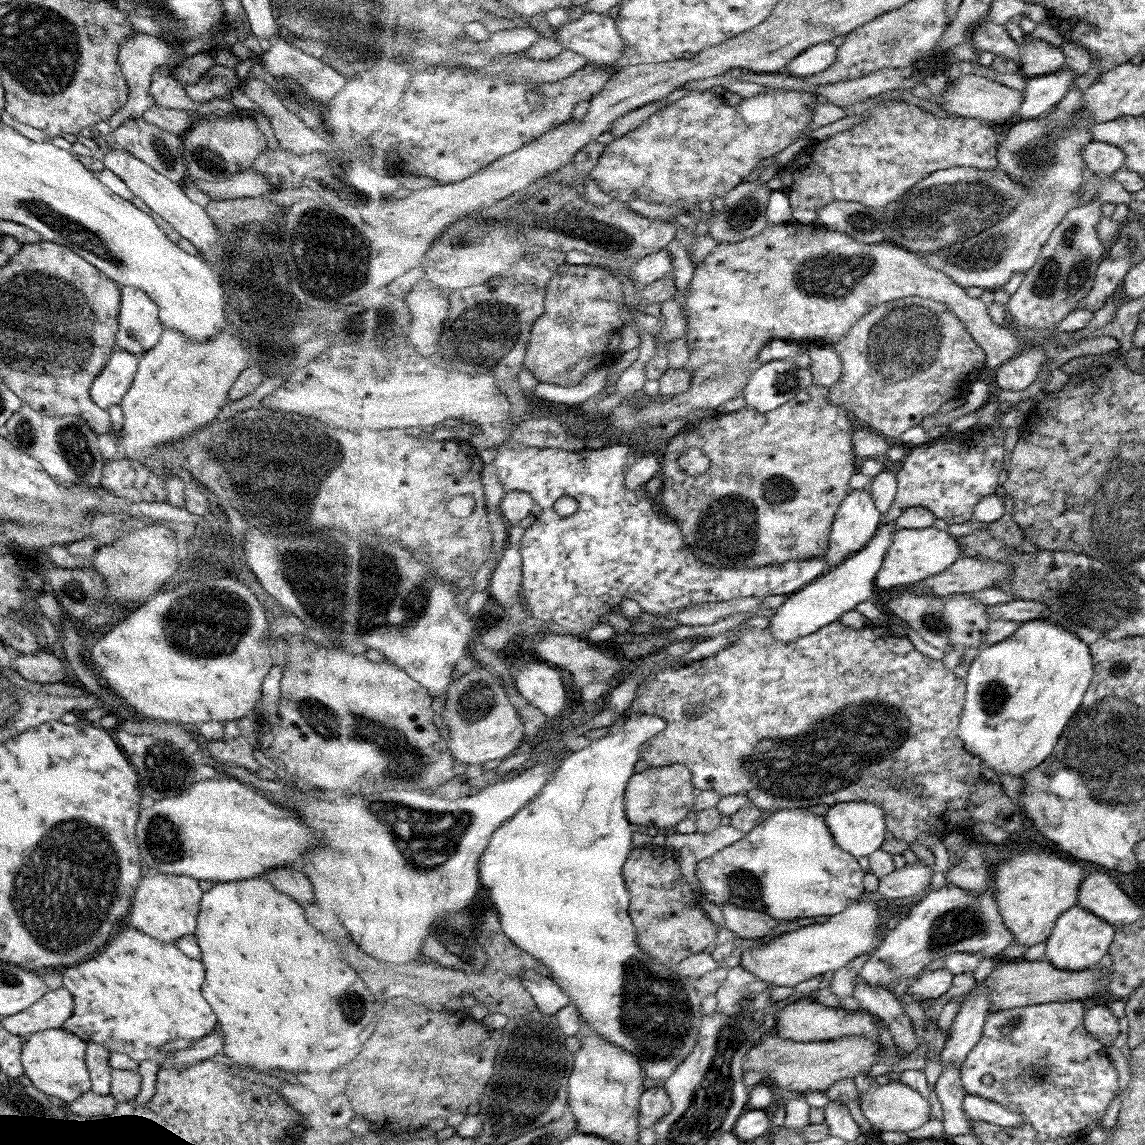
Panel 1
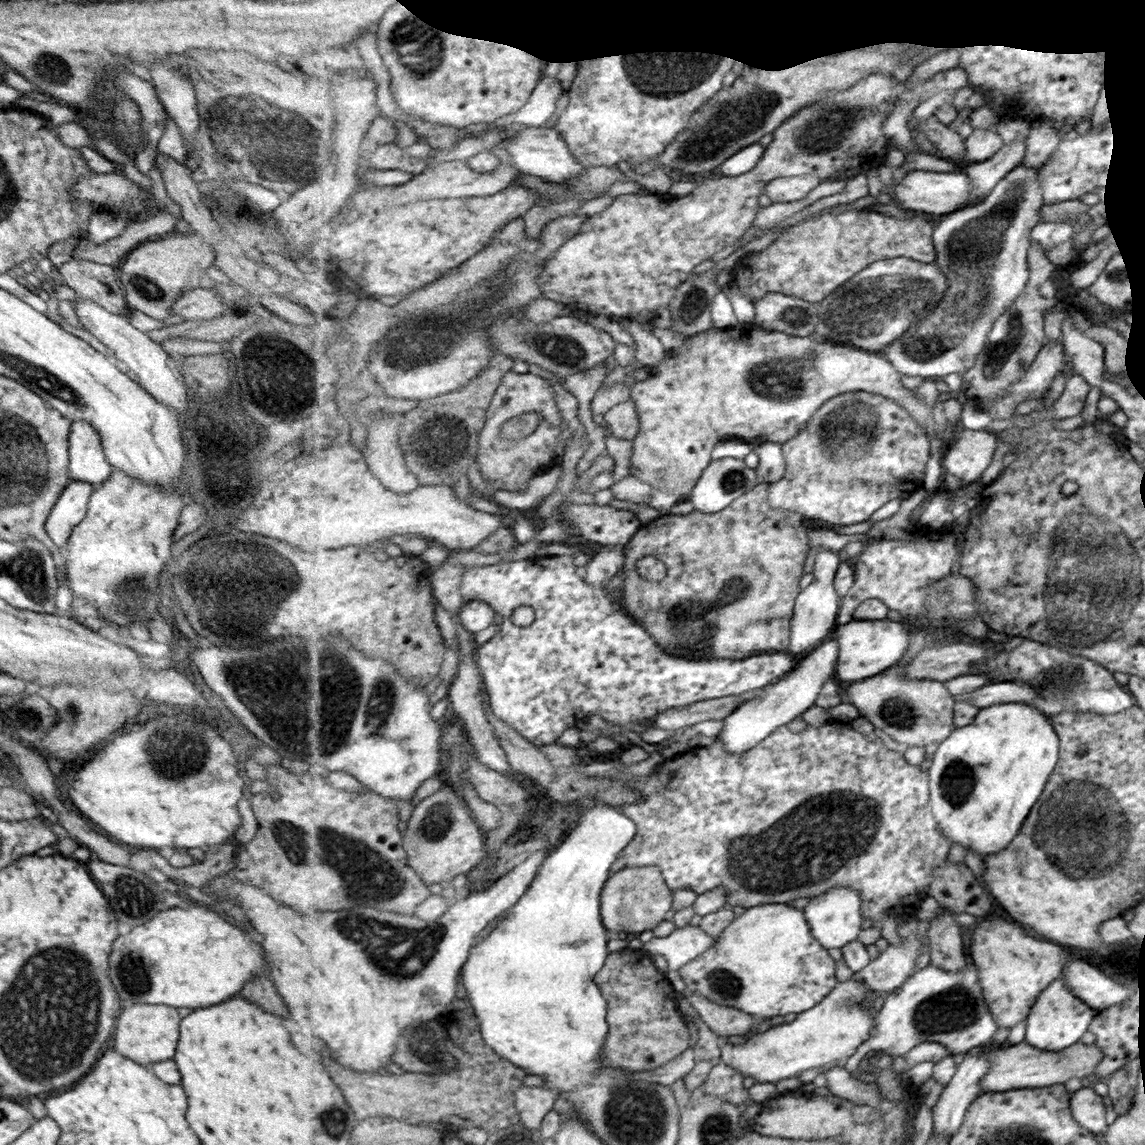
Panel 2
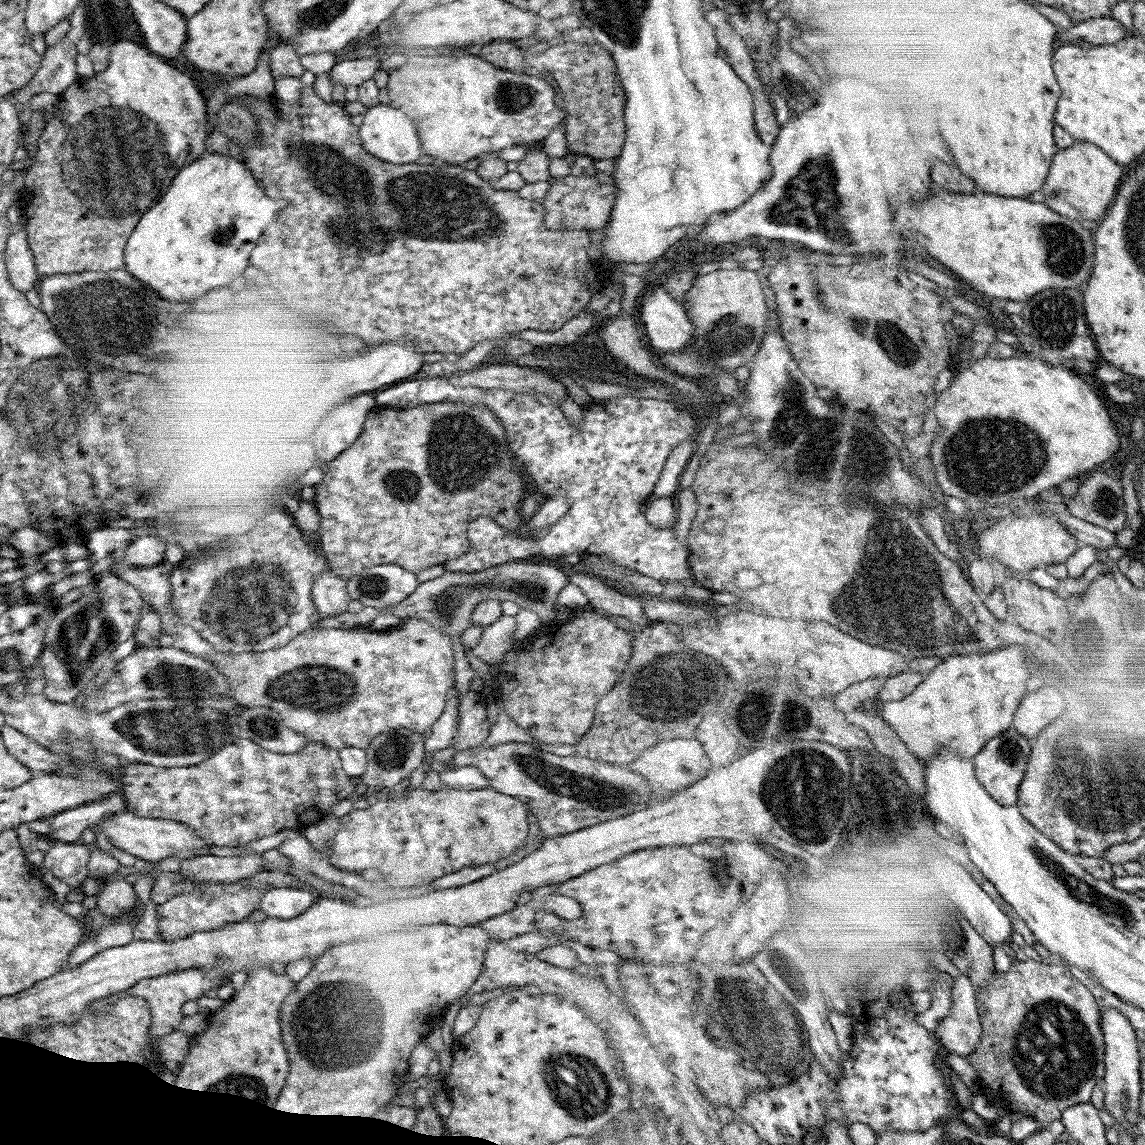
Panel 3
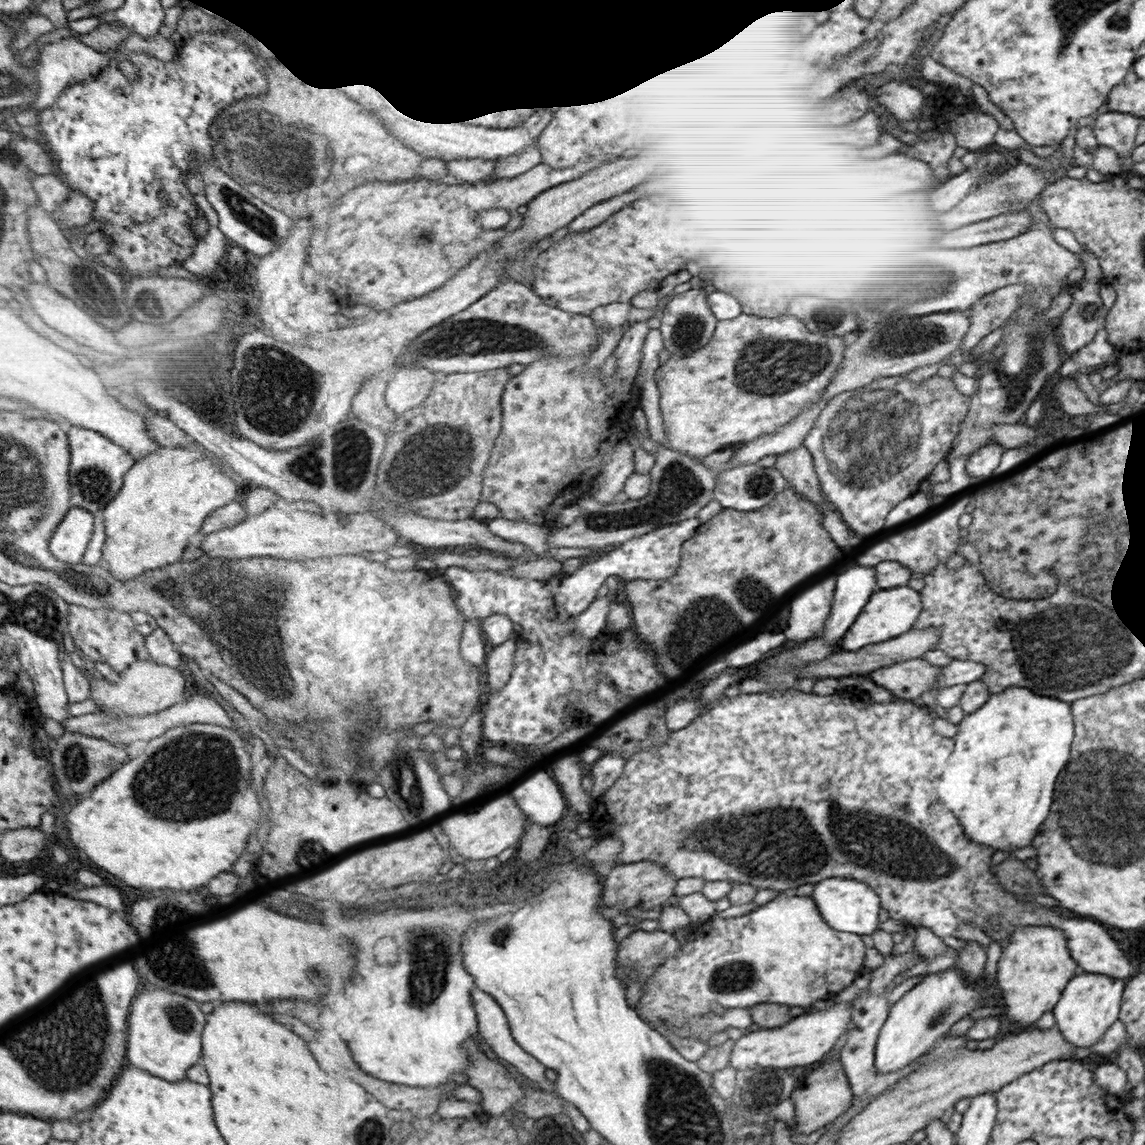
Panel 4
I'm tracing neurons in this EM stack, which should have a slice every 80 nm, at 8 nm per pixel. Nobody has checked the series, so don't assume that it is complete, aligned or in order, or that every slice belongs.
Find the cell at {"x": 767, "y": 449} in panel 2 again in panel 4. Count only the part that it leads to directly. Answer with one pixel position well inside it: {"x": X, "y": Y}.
{"x": 800, "y": 466}

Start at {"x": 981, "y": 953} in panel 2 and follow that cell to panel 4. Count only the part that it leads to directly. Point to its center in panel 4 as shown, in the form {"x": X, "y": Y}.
{"x": 1037, "y": 963}

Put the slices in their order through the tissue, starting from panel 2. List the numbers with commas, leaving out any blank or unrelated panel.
2, 1, 3, 4

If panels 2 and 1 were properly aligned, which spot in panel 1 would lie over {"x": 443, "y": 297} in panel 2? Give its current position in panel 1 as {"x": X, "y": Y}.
{"x": 501, "y": 184}

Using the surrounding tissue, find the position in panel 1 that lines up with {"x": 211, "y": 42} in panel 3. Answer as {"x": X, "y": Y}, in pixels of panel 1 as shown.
{"x": 1045, "y": 888}

